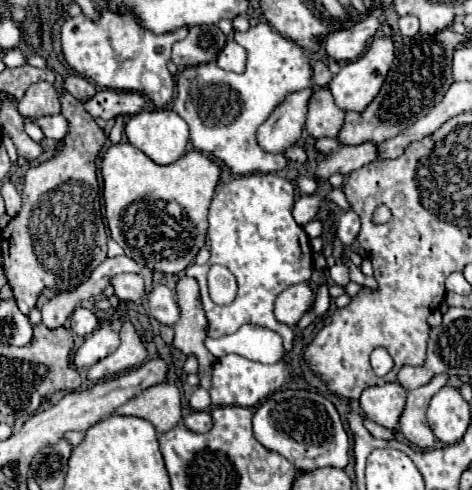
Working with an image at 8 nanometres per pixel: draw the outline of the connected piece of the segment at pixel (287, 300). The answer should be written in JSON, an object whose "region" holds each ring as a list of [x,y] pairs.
{"region":[[[304,282],[300,286],[290,286],[288,290],[284,290],[284,294],[280,294],[280,298],[276,298],[274,314],[278,314],[278,320],[282,324],[294,328],[302,318],[302,314],[310,310],[310,306],[312,306],[312,290]]]}

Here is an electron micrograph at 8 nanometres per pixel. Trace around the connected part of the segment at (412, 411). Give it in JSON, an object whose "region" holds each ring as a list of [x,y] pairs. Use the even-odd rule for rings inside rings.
{"region":[[[438,374],[434,376],[426,386],[410,390],[408,398],[406,398],[406,408],[400,416],[400,432],[418,448],[428,450],[434,446],[434,434],[428,426],[428,418],[426,418],[426,410],[428,410],[428,402],[430,398],[442,388],[446,386],[448,376],[446,374]]]}

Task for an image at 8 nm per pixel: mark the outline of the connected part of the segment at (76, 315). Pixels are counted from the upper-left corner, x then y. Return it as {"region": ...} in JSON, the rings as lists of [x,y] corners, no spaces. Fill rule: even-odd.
{"region":[[[78,306],[70,316],[70,330],[78,336],[90,336],[98,328],[98,318],[92,310]]]}

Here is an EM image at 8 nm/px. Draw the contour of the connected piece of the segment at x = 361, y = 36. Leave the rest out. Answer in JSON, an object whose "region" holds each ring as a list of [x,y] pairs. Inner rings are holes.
{"region":[[[368,16],[362,22],[354,24],[352,28],[330,32],[322,38],[324,50],[336,62],[356,60],[362,54],[362,50],[366,48],[366,42],[376,34],[378,26],[380,24],[378,24],[376,16]]]}

